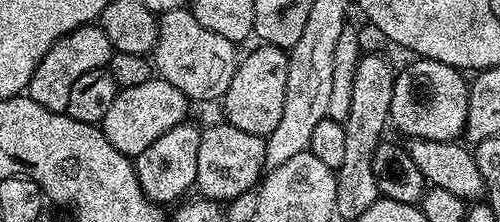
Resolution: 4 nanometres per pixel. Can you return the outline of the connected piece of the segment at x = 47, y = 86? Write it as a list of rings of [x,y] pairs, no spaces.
[[[97,23],[86,24],[83,28],[72,30],[64,34],[64,38],[56,41],[52,50],[48,50],[48,54],[44,54],[40,66],[36,66],[30,79],[28,95],[36,102],[40,102],[44,110],[65,112],[72,85],[83,74],[88,74],[88,70],[107,67],[114,53],[112,42],[108,42],[108,34],[104,34],[104,30]]]

